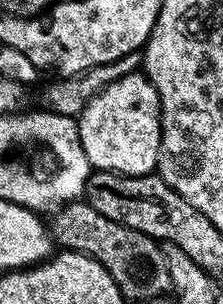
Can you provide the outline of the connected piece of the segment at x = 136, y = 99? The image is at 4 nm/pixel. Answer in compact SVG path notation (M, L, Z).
M143 73L122 76L102 88L78 115L80 143L92 170L142 176L160 164L160 97Z

